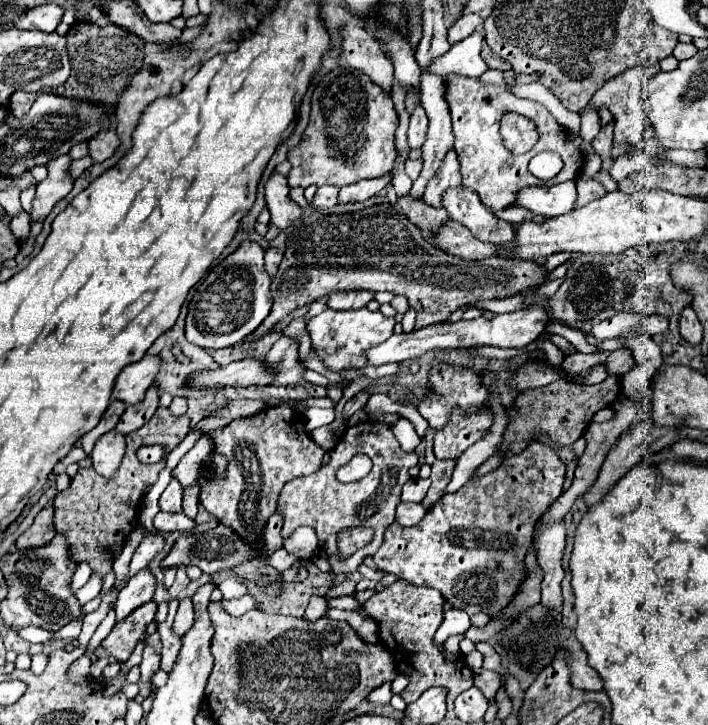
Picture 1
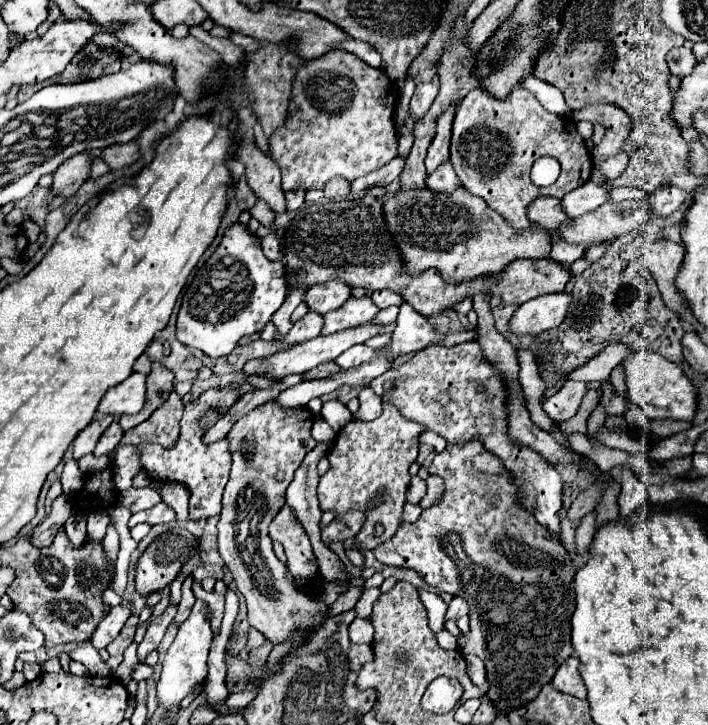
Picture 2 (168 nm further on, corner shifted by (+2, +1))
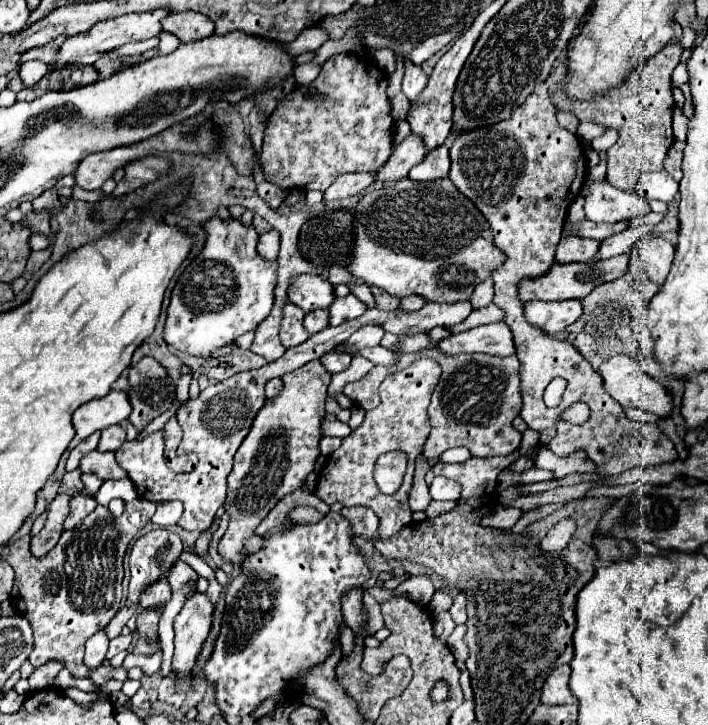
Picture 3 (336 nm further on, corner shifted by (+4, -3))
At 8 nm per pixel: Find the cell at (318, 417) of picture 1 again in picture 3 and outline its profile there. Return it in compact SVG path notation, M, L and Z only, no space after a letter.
M323 436L323 438L321 438L321 444L319 444L323 456L333 454L339 446L341 446L341 438L333 438L333 436Z

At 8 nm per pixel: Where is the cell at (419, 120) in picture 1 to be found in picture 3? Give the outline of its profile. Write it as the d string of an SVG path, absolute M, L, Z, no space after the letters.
M405 60L405 76L403 76L403 94L409 100L415 100L417 94L427 86L427 76L421 70L421 66L413 64L411 60Z

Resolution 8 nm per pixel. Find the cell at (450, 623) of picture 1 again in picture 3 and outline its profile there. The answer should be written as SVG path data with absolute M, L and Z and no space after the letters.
M459 592L459 594L455 596L449 614L453 616L453 622L455 622L456 625L466 623L467 612L465 612L465 596L463 596L463 592Z

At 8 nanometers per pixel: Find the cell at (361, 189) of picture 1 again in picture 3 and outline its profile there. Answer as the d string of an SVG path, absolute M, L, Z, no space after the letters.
M409 134L395 150L393 154L389 156L387 164L381 168L381 172L377 174L377 180L379 182L385 182L385 180L399 180L399 178L405 178L409 174L409 168L413 168L413 164L421 162L423 156L427 154L427 148L425 148L425 142L415 136L415 134Z

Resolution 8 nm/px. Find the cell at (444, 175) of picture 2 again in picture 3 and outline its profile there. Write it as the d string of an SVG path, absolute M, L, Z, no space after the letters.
M443 144L443 146L437 146L435 150L427 152L425 158L411 168L409 178L427 182L427 180L445 178L447 174L449 174L449 148Z

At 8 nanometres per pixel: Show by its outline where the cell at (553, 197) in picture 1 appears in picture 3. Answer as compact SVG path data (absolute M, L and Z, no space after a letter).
M605 180L591 182L591 194L585 198L585 218L593 222L631 222L649 212L639 194L617 190Z

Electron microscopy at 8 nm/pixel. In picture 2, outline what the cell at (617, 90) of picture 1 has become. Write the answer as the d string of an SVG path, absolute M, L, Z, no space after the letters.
M599 102L599 104L589 104L581 110L575 110L571 112L573 120L579 122L579 120L589 120L589 122L599 122L607 128L607 134L605 138L601 140L599 146L593 148L593 162L601 162L605 158L611 158L615 154L619 154L623 150L623 146L627 144L627 138L631 134L631 128L633 128L633 120L631 116L615 106L615 104L607 104L607 102Z

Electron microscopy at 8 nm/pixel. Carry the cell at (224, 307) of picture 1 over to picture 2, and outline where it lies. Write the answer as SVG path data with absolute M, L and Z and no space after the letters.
M233 224L225 230L213 256L195 272L183 296L177 316L177 338L211 358L227 356L243 336L263 330L283 304L285 294L283 262L267 260L261 250L261 240L245 224Z

